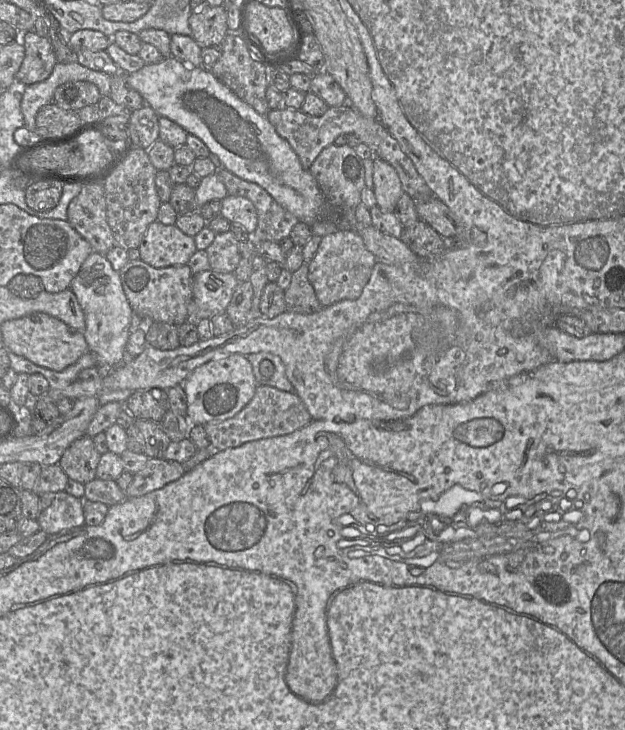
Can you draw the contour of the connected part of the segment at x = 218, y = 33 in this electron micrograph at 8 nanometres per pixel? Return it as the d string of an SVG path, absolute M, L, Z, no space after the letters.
M205 5L189 17L192 38L201 47L221 45L231 32L227 24L227 11L224 6Z

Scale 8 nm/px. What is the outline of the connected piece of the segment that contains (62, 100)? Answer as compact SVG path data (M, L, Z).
M71 81L60 85L54 92L53 102L62 108L78 111L97 104L101 98L98 87L86 81Z

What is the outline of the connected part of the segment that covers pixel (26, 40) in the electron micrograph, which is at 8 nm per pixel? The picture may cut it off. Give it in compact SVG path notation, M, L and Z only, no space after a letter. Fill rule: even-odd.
M34 31L20 32L20 39L25 48L24 60L16 73L15 87L25 87L47 79L57 63L51 42L48 38L39 36Z

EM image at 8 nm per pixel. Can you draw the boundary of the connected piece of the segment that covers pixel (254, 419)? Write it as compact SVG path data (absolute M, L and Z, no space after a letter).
M258 385L253 398L233 417L221 422L204 424L212 448L215 451L241 446L263 438L290 434L312 421L303 401L294 393L268 385Z

